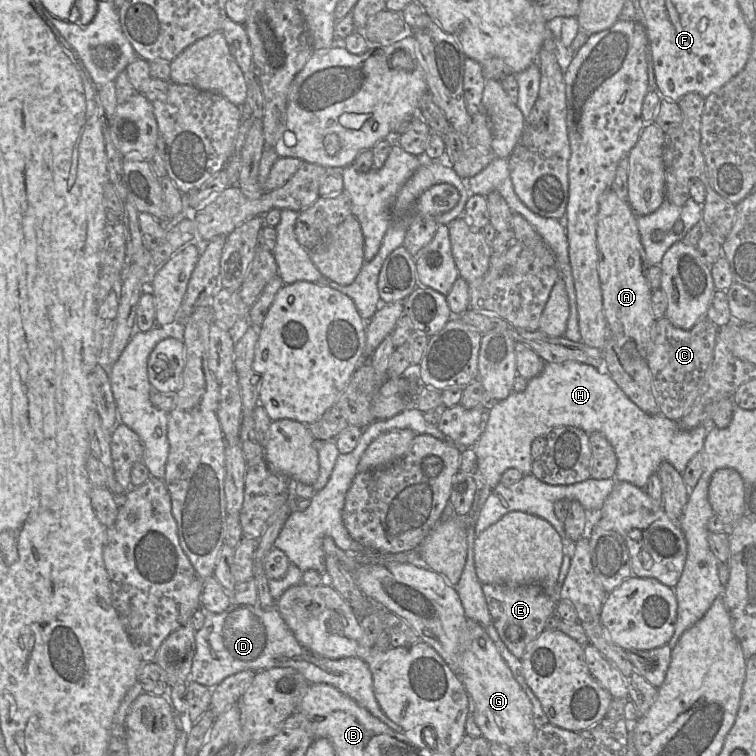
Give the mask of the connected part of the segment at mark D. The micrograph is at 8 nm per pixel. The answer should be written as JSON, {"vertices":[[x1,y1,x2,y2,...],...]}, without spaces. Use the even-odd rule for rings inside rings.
{"vertices":[[232,603,222,614,208,615,206,628,198,632,197,653,190,681,212,690,225,679,242,671,263,672,287,667,300,672,310,684,334,686,396,733,405,733,381,710,374,694,372,672,367,663,355,657,324,658,307,650,296,640,276,608,264,610,259,605]]}

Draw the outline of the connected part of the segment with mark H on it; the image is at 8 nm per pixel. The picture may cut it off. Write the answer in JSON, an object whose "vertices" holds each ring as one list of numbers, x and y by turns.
{"vertices":[[577,361,545,363,542,373,530,379,524,391,512,391,507,398,497,401,490,410,484,432,471,447,478,461,474,475,476,492,471,511,466,516,466,564,459,582,453,587,467,619,484,628,491,624,492,619,475,570,474,527,478,514,507,469,516,468,523,475,531,473,534,461,531,456,532,442,559,426,573,426,587,434,602,433,617,457,615,480,631,483,644,490,649,477,657,472,662,462,670,463,683,474,688,462,702,451,707,435,715,427,711,421,692,430,685,430,679,421,670,420,661,413,647,414,626,396,609,374]]}

